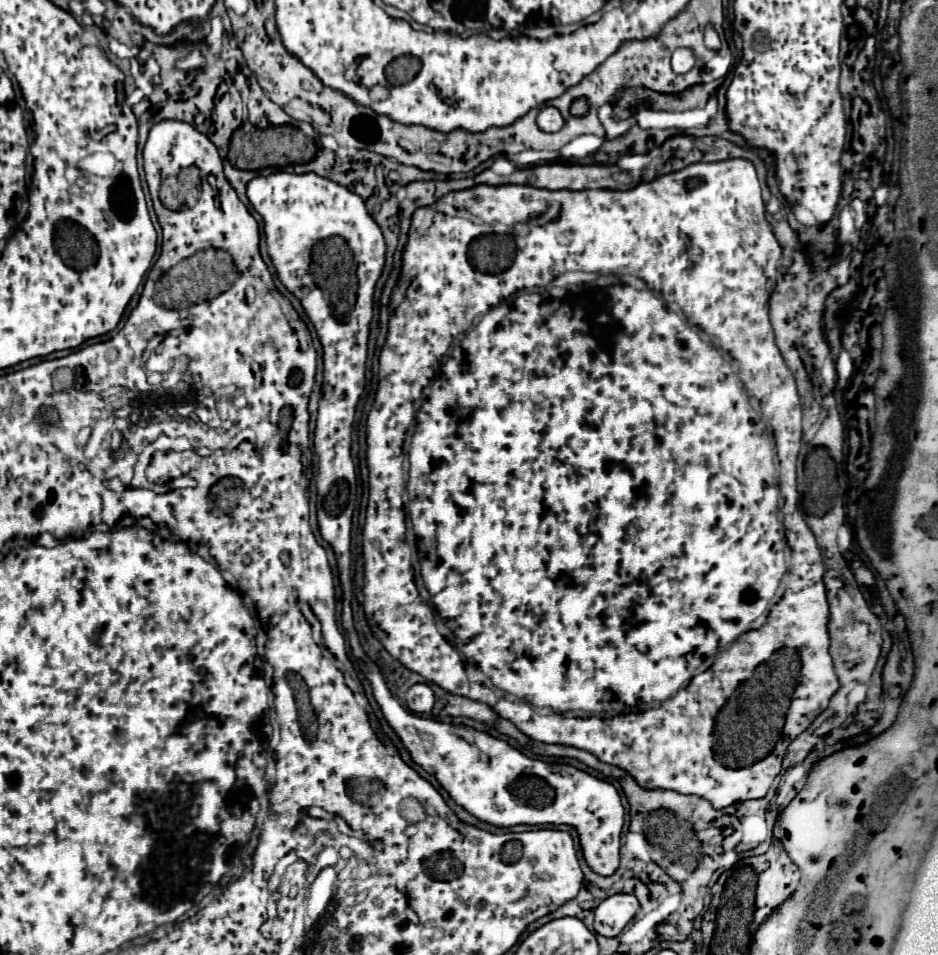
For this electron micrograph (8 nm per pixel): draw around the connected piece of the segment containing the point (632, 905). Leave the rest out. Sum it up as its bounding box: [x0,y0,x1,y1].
[595,894,641,936]

